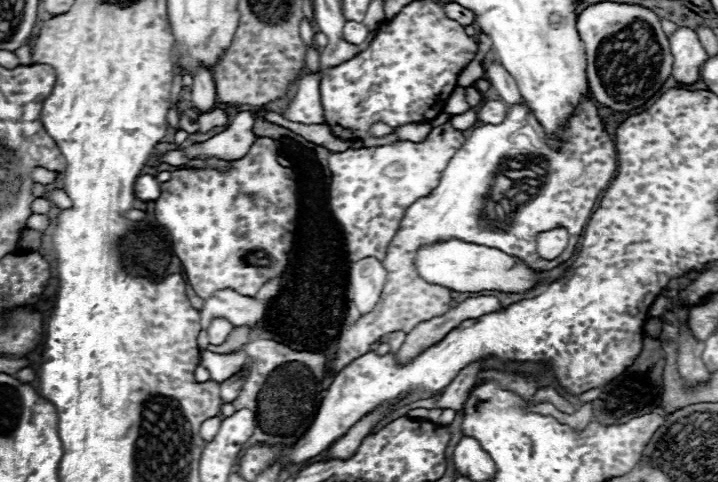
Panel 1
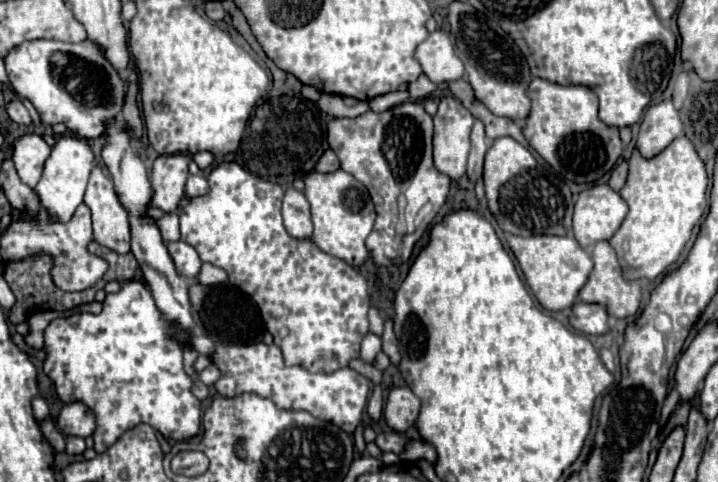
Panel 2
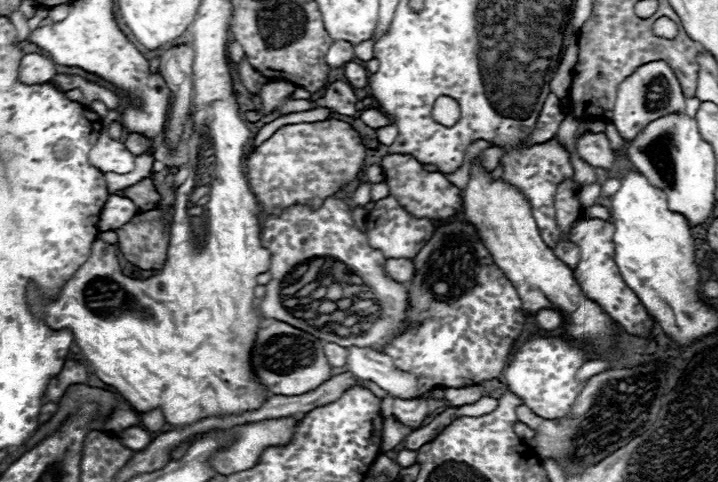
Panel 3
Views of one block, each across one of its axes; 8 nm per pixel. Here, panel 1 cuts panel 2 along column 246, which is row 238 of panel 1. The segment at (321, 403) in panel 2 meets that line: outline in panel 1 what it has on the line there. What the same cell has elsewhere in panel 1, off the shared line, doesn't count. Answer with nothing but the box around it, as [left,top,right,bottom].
[328,122,466,262]

